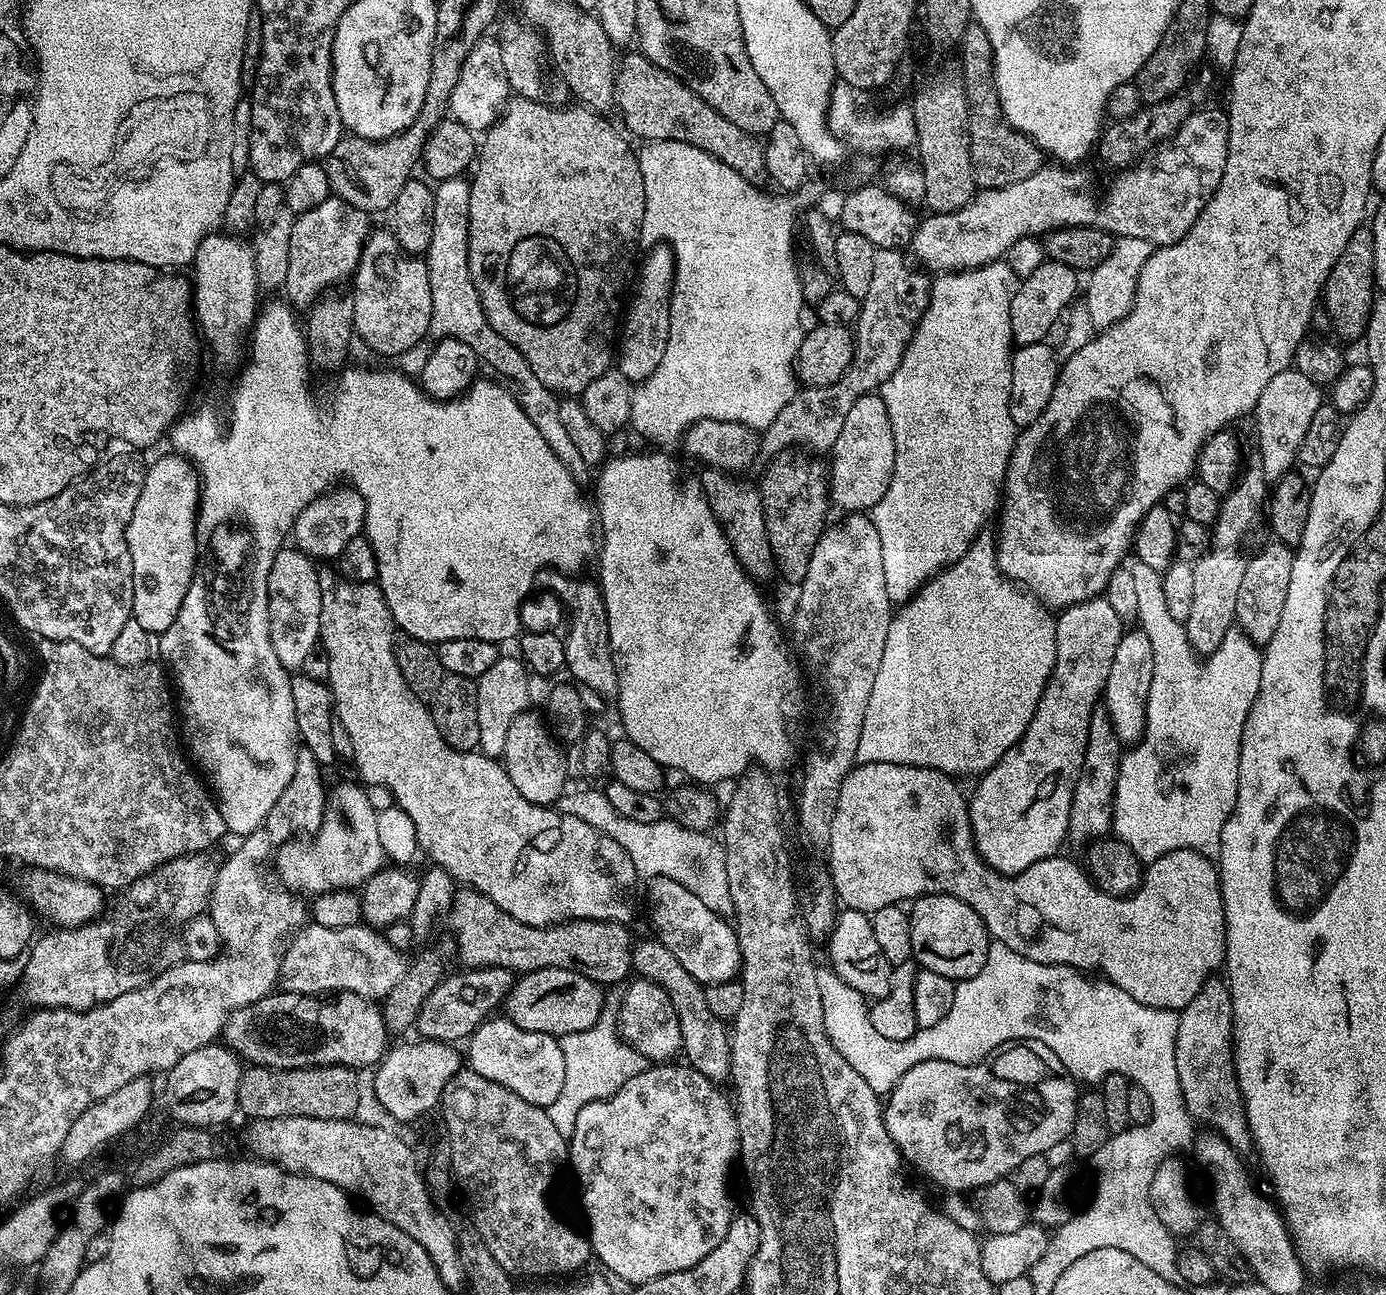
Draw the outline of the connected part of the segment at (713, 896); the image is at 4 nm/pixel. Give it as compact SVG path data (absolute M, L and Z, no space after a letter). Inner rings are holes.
M598 788L578 792L567 791L556 804L559 811L574 818L582 818L586 826L594 826L594 830L601 836L614 838L614 842L618 842L618 846L622 846L622 850L630 854L630 862L634 864L637 877L669 876L696 894L703 905L708 906L720 917L728 918L733 915L730 887L727 886L724 846L716 836L714 838L708 832L695 832L683 828L671 818L653 824L630 822L630 818L622 818L622 814L618 814L614 806L610 806L609 799ZM590 804L596 804L596 808L590 808Z

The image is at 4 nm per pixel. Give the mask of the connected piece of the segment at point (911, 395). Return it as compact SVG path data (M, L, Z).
M1003 259L992 264L984 264L981 268L967 268L965 272L946 272L932 280L932 293L928 299L926 310L920 323L916 325L916 333L908 349L904 351L902 362L898 362L898 370L878 390L882 402L886 406L886 414L890 420L890 430L894 436L894 470L888 483L886 494L873 508L870 515L878 530L878 538L882 542L882 570L886 578L886 594L893 605L907 604L915 596L916 591L929 578L935 576L941 568L947 568L962 558L966 550L976 541L976 537L985 531L988 519L995 517L1001 503L1001 492L1004 486L1004 475L1016 445L1018 429L1014 418L1010 418L1010 366L1012 365L1012 331L1010 330L1010 302L1016 293L1018 277L1014 270Z

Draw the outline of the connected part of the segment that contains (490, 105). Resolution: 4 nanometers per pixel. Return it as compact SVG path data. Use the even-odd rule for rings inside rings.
M499 39L479 40L474 50L466 54L466 62L462 62L462 74L458 74L458 86L454 86L454 94L450 94L448 110L451 119L466 126L474 134L483 134L499 120L509 99L510 89L506 78L506 66L502 66Z

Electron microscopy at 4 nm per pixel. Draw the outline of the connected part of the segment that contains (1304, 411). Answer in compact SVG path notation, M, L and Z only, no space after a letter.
M1295 367L1282 370L1282 374L1274 374L1274 378L1266 382L1254 409L1256 448L1260 451L1258 468L1265 481L1281 480L1287 472L1293 471L1302 437L1306 434L1314 414L1318 414L1318 410L1325 403L1325 393L1323 396L1320 392L1323 392L1321 385L1306 378L1306 374L1296 371Z

